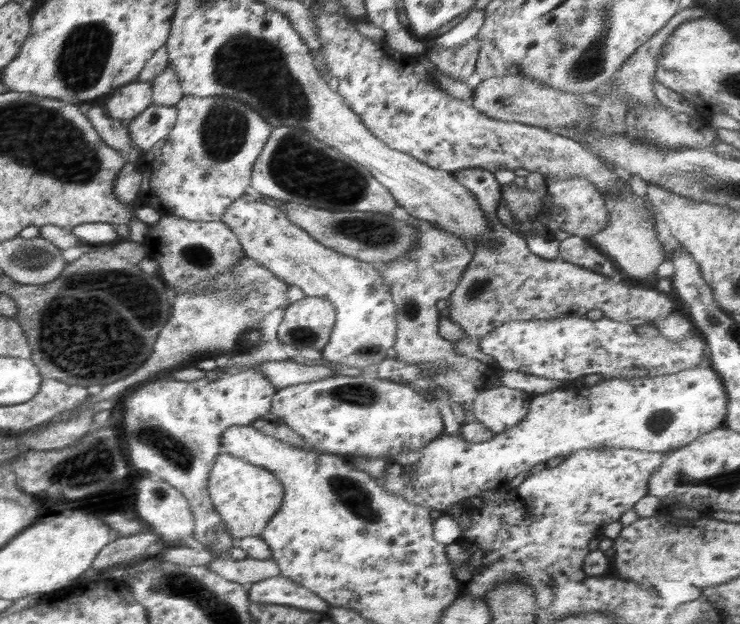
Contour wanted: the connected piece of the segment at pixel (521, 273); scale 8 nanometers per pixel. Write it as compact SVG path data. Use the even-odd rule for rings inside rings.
M478 167L454 170L452 174L476 197L491 228L491 236L487 240L479 240L471 247L472 260L449 296L445 312L439 312L456 322L466 338L480 340L507 322L588 316L592 310L600 310L604 317L616 322L634 318L655 320L674 311L672 298L657 289L630 286L560 258L546 260L532 254L523 235L497 219L497 202L502 198L502 186L494 178L494 173Z

